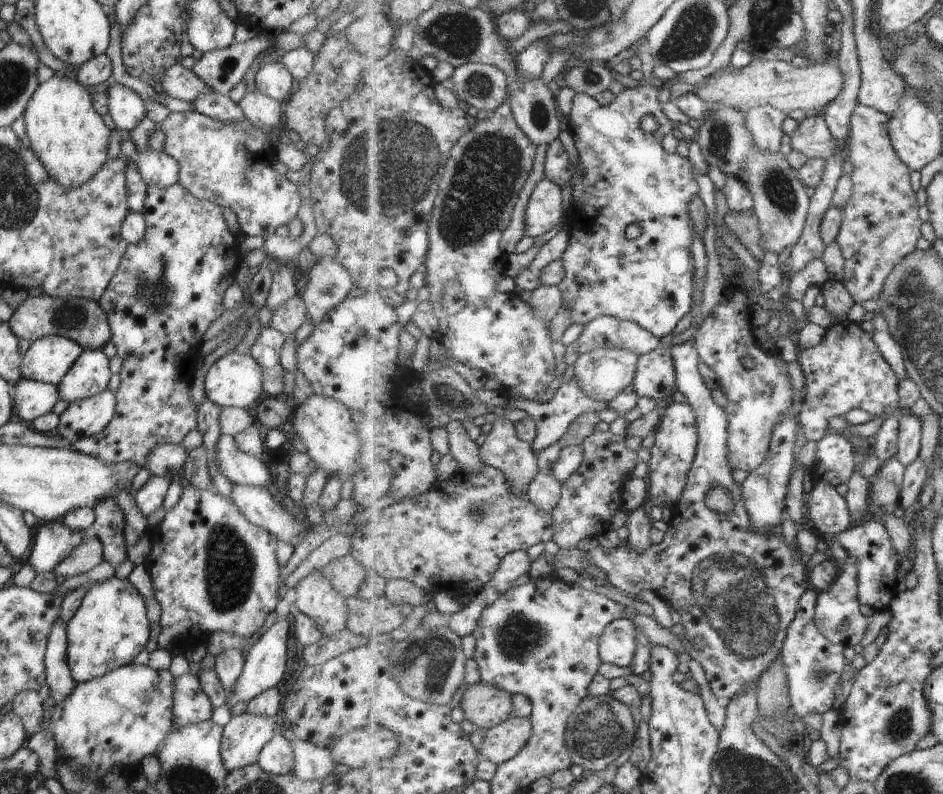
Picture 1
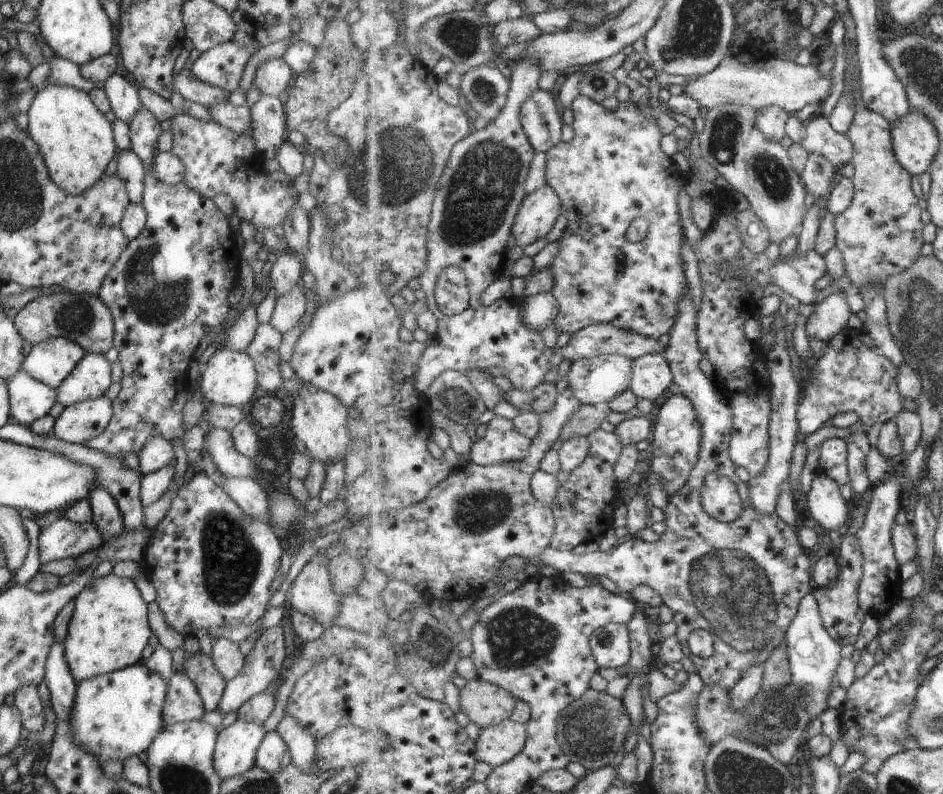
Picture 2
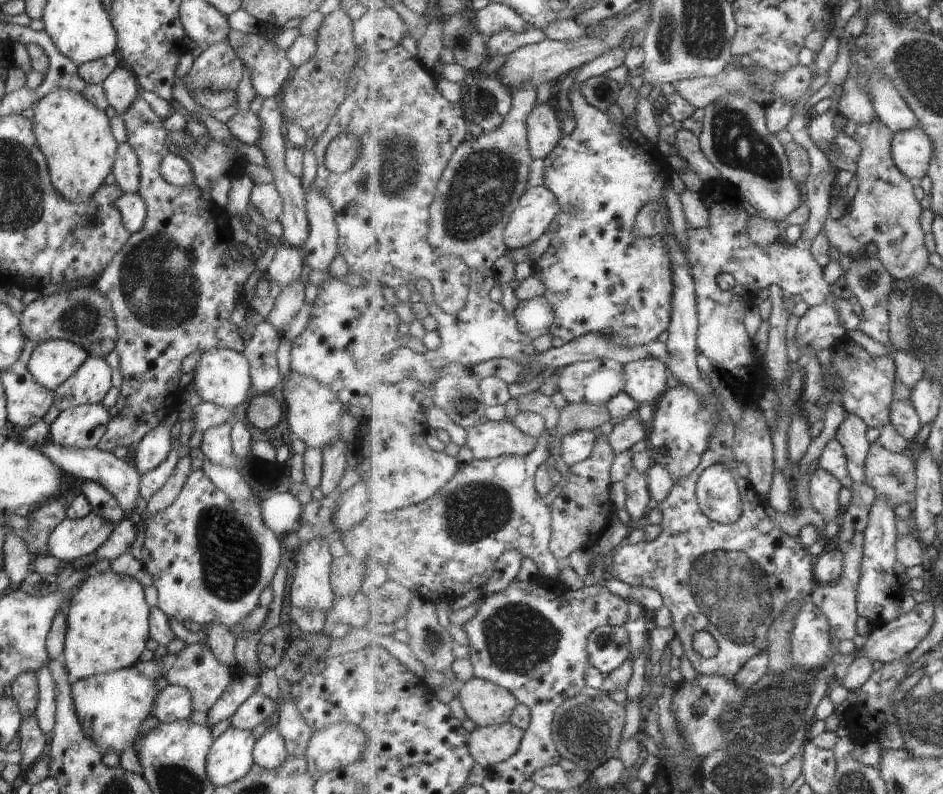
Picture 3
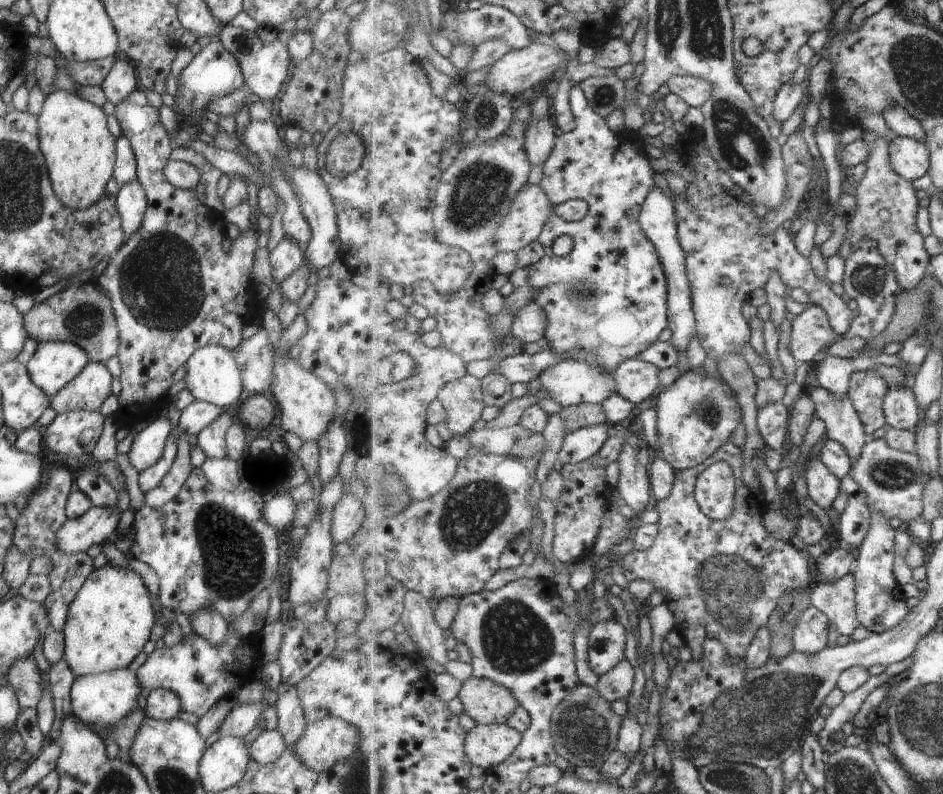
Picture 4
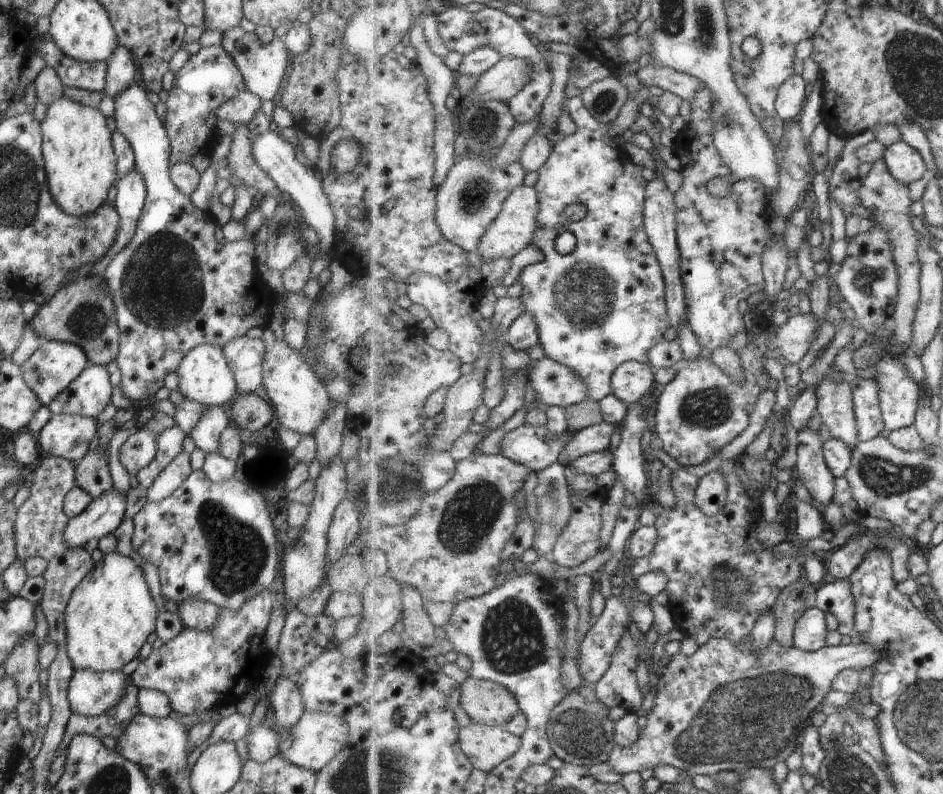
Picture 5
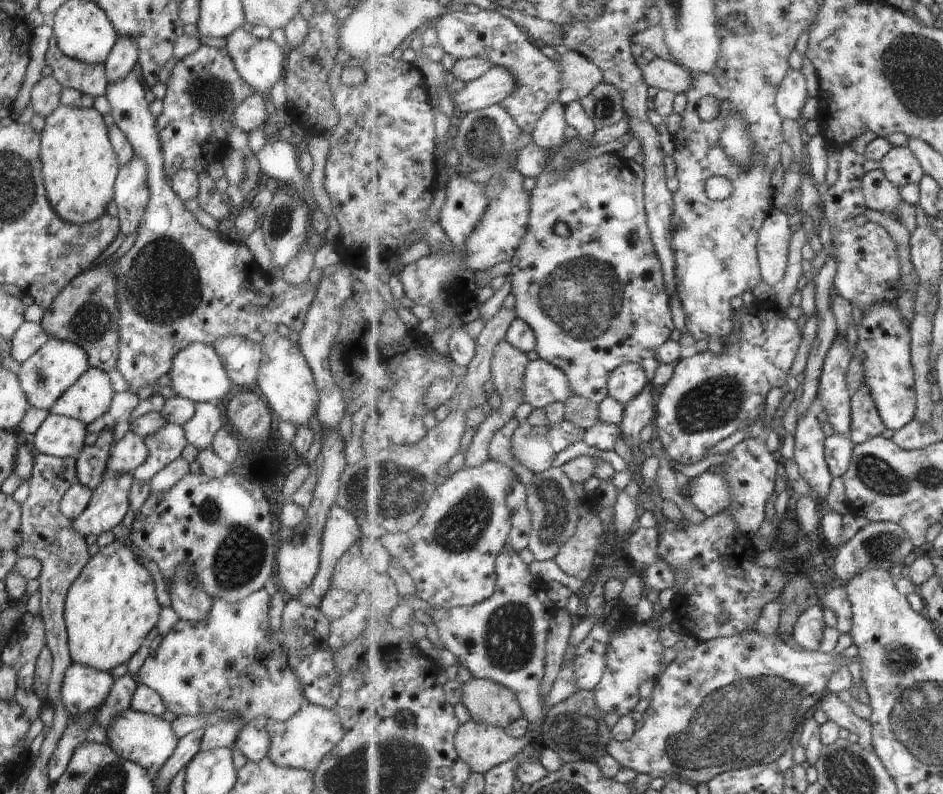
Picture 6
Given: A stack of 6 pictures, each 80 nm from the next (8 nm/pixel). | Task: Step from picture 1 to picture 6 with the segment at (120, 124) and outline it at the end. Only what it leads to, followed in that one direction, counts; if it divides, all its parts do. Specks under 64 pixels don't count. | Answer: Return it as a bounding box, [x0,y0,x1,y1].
[103,35,138,80]

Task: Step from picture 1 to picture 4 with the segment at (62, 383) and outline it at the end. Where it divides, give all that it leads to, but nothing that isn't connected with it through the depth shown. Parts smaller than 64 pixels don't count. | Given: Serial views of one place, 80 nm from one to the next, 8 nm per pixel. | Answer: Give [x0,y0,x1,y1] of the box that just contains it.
[50,361,111,414]

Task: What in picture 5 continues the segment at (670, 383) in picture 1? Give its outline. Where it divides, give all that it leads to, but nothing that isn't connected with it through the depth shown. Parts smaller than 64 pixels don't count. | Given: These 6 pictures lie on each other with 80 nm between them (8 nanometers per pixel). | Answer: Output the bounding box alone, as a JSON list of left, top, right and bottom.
[611,361,655,405]

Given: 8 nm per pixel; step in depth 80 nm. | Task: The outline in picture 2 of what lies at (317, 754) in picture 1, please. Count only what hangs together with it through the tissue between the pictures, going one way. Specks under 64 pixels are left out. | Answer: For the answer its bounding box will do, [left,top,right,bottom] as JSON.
[274,713,314,773]

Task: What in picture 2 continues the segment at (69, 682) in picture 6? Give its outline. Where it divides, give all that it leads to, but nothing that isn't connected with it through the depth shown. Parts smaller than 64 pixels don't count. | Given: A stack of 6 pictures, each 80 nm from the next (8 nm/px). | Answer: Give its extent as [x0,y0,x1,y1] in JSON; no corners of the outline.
[68,663,166,766]

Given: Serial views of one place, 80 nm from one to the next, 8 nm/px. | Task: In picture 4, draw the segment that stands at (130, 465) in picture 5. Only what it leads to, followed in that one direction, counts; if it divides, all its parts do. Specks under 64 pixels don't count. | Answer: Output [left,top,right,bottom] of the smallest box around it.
[126,418,171,473]

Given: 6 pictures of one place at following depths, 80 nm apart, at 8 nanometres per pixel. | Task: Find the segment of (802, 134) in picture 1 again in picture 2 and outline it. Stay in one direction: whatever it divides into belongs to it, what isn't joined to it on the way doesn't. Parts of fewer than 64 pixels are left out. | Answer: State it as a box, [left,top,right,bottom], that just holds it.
[801,114,855,169]

